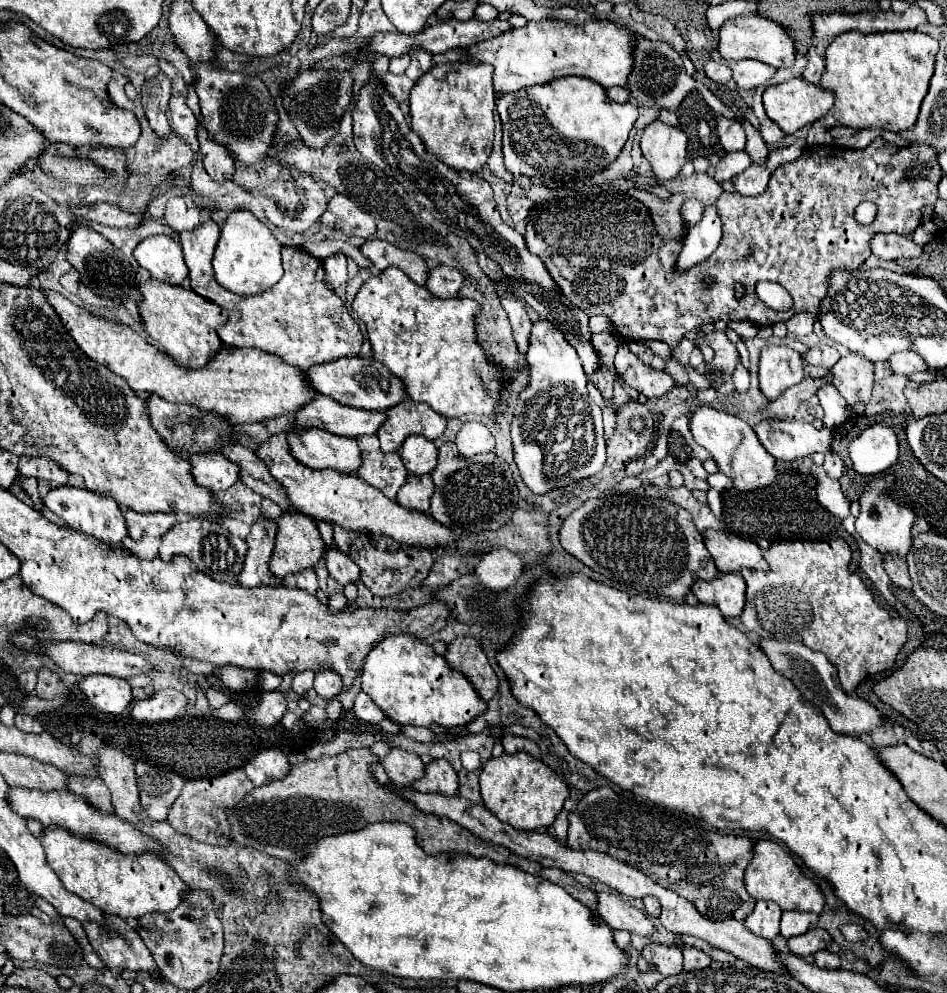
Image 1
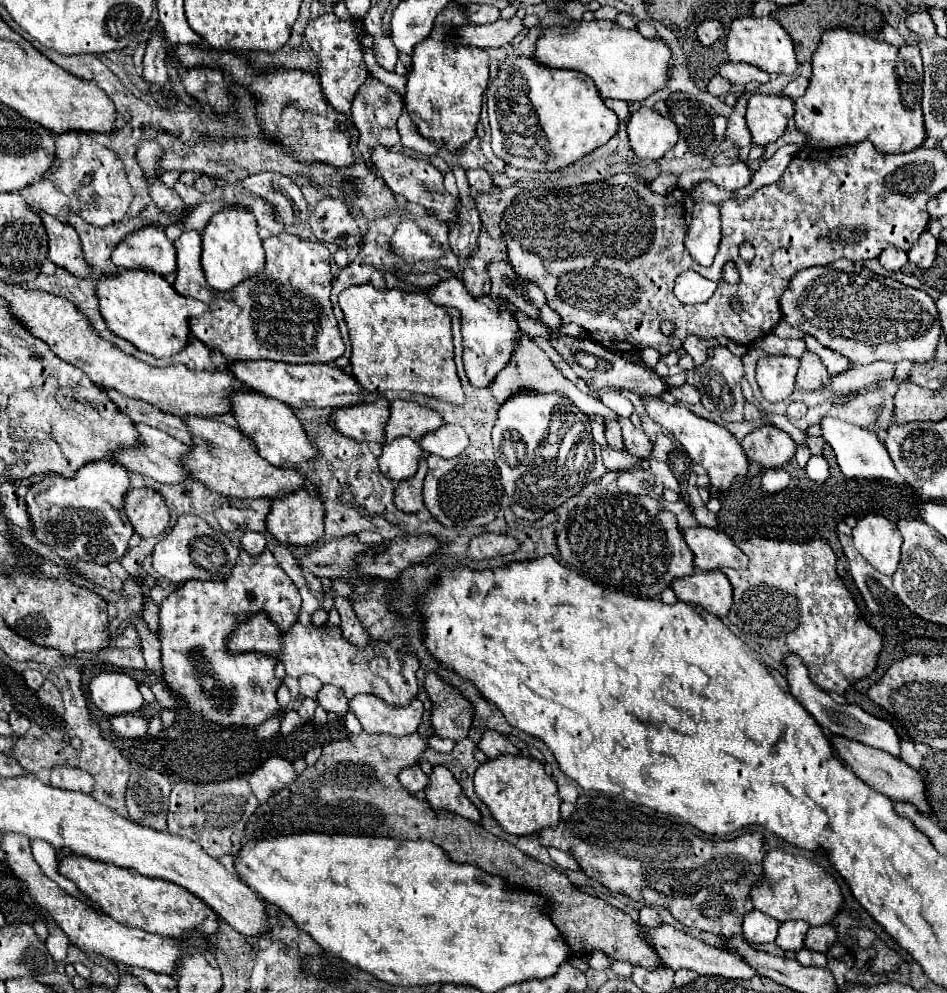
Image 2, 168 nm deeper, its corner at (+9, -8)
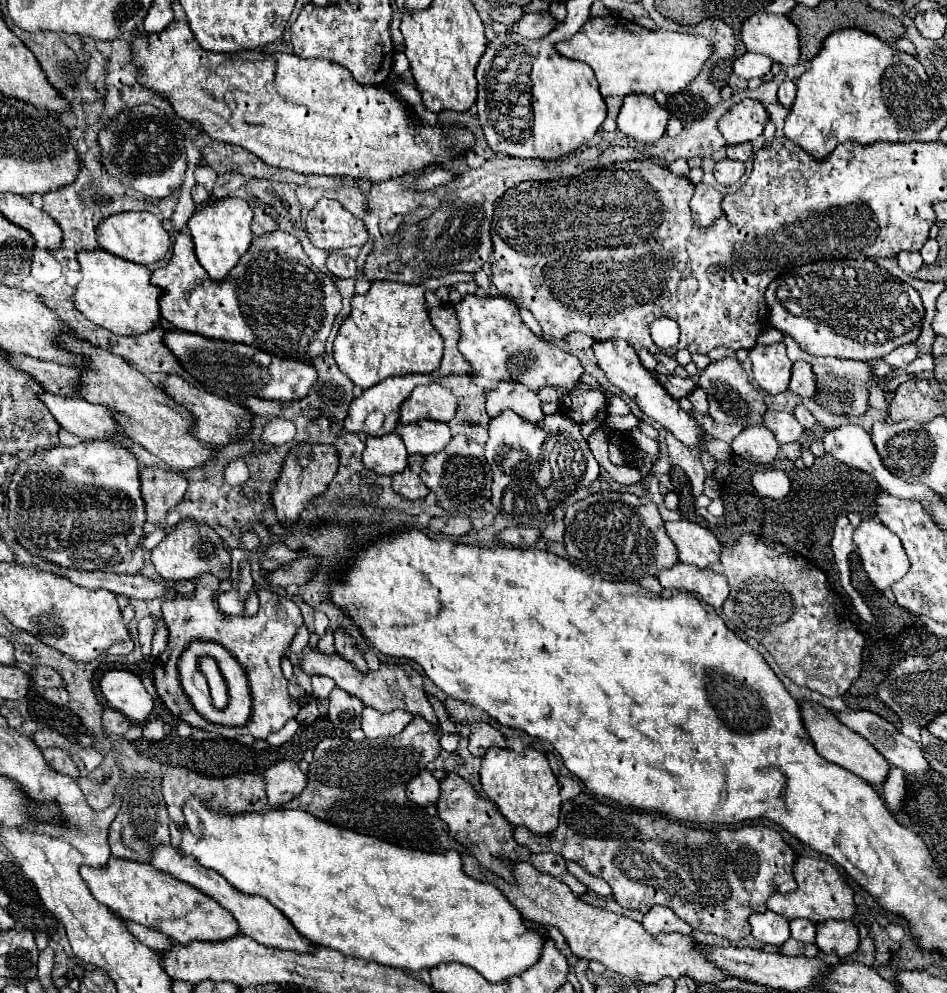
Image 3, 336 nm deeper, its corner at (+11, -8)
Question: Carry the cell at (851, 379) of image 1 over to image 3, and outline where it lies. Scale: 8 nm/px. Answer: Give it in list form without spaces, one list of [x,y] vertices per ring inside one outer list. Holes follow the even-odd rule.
[[[906,344],[906,346],[902,346],[902,348],[898,348],[896,352],[892,352],[892,354],[888,354],[886,358],[884,358],[884,362],[886,364],[890,364],[892,366],[892,370],[898,370],[898,368],[906,368],[914,358],[916,358],[916,344]]]

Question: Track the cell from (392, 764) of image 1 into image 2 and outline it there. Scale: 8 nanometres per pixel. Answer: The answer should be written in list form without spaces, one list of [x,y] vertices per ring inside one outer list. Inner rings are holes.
[[[410,766],[410,768],[404,768],[404,772],[400,774],[400,784],[410,792],[410,794],[416,794],[420,790],[424,790],[428,786],[430,778],[420,770],[420,766]]]

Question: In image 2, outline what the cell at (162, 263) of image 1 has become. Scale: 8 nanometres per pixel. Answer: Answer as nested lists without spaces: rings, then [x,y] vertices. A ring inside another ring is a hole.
[[[148,224],[128,234],[126,240],[118,242],[110,260],[118,268],[144,268],[162,276],[176,270],[176,250],[164,230],[156,224]]]

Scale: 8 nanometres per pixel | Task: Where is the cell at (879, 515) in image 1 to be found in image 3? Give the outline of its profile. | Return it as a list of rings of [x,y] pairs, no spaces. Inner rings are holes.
[[[878,518],[862,520],[854,530],[854,542],[860,550],[864,570],[878,590],[892,586],[908,572],[908,556],[900,538]]]

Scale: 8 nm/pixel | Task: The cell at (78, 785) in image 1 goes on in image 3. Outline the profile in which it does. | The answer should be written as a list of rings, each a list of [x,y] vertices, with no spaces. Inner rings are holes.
[[[48,748],[48,750],[42,750],[42,754],[44,754],[44,760],[48,762],[50,768],[54,768],[60,774],[66,774],[66,776],[78,780],[80,770],[78,770],[78,766],[74,764],[74,760],[70,758],[68,752],[64,752],[60,748]]]

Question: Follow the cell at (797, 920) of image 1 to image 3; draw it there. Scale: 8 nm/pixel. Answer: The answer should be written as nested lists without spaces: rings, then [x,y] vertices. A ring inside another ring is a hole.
[[[804,918],[790,920],[790,938],[800,940],[804,944],[812,944],[816,938],[816,924]]]

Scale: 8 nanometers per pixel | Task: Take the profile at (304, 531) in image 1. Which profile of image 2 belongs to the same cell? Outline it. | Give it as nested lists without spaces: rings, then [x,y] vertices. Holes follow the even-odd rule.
[[[310,484],[310,488],[298,488],[298,492],[292,492],[290,496],[282,496],[282,500],[274,500],[272,508],[266,516],[266,528],[268,532],[288,544],[288,546],[310,546],[324,534],[324,504],[322,496],[316,486]]]

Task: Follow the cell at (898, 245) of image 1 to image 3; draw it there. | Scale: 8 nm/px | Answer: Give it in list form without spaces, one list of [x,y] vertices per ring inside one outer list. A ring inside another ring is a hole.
[[[900,252],[896,254],[896,262],[906,274],[912,274],[922,266],[922,258],[918,252]]]

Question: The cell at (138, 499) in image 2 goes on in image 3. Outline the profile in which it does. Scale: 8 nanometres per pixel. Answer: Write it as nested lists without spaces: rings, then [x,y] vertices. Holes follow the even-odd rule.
[[[144,468],[140,472],[142,500],[146,504],[146,522],[158,524],[182,500],[188,482],[176,472]]]

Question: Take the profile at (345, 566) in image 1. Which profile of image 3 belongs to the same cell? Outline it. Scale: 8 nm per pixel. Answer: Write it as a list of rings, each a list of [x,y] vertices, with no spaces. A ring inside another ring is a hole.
[[[342,626],[334,632],[334,638],[336,638],[336,652],[340,656],[344,656],[348,662],[352,662],[356,668],[360,668],[362,672],[366,672],[368,666],[366,666],[366,660],[364,660],[362,652],[356,648],[356,644],[350,638],[350,634]]]

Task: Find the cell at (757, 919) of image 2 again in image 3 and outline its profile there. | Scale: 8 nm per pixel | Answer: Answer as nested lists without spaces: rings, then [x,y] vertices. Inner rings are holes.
[[[766,910],[764,914],[752,914],[750,926],[752,926],[752,936],[764,944],[778,944],[780,946],[790,938],[788,918],[774,914],[770,910]]]

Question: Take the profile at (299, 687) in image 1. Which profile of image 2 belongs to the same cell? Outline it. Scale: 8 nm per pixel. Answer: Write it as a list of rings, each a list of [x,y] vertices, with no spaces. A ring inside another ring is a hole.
[[[302,676],[300,678],[300,694],[304,698],[314,698],[316,700],[320,688],[322,688],[322,682],[318,678],[314,678],[314,676]]]

